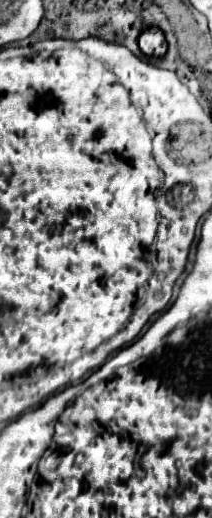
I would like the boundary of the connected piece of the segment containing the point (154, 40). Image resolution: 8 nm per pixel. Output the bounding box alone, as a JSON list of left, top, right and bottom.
[139,29,167,57]

